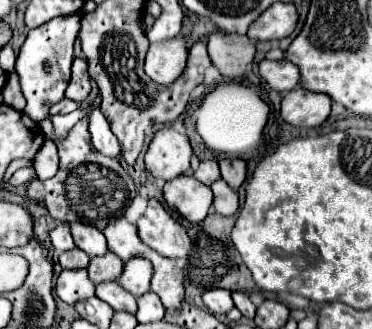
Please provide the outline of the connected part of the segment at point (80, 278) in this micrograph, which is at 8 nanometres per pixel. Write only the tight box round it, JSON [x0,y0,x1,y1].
[56,269,94,305]

